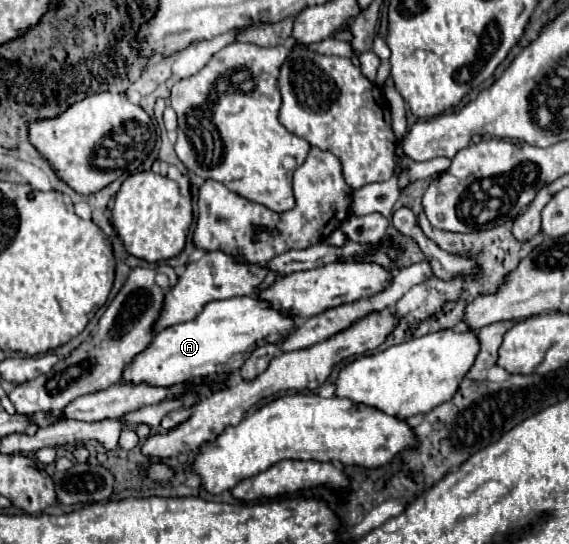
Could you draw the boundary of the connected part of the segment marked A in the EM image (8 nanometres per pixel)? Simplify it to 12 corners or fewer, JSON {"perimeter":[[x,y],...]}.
{"perimeter":[[256,295],[162,329],[124,369],[164,387],[244,365],[296,319]]}

